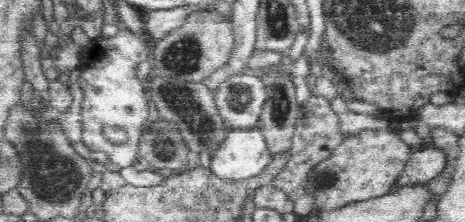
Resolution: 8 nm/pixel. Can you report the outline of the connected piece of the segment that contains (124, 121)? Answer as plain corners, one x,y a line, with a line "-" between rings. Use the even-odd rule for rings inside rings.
120,29
120,32
112,38
104,38
102,36
87,39
82,47
81,59
77,69
80,70
80,76
77,79
84,98
82,98
82,130
81,142
91,152
104,152
108,157
108,166
112,169
122,169
134,167
135,163
140,161
139,145
141,135
144,133
147,119
149,118
149,107
147,104
146,93
143,81
136,75
136,66
140,62
149,60
149,51
151,45
143,37
138,37
132,33
130,29
-
111,126
112,128
123,128
128,135
128,139
124,144
114,144
104,136
104,128

